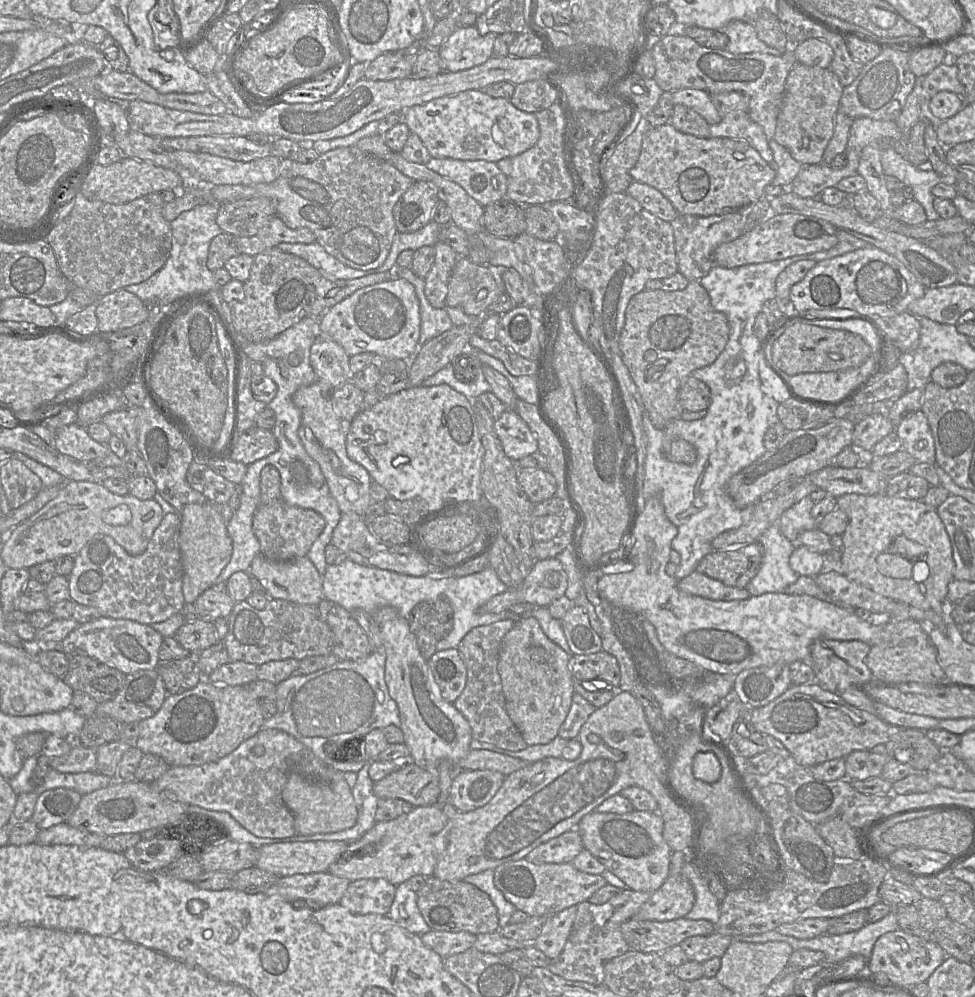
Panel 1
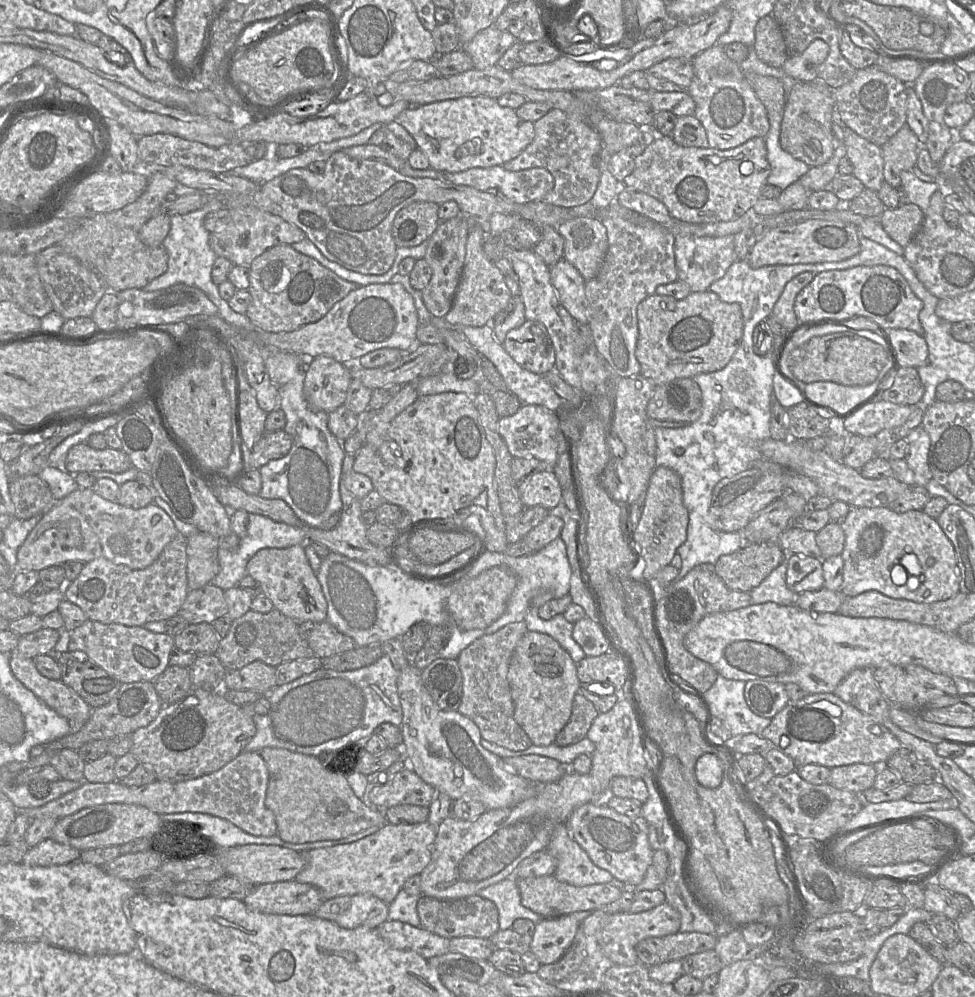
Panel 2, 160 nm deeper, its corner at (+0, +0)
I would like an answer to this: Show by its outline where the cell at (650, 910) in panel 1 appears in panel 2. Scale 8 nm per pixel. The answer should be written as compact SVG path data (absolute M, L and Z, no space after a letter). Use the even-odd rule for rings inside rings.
M666 901L644 912L618 912L609 915L600 934L600 946L605 956L614 964L632 966L639 961L635 947L641 940L675 934L679 932L680 926L680 913Z

